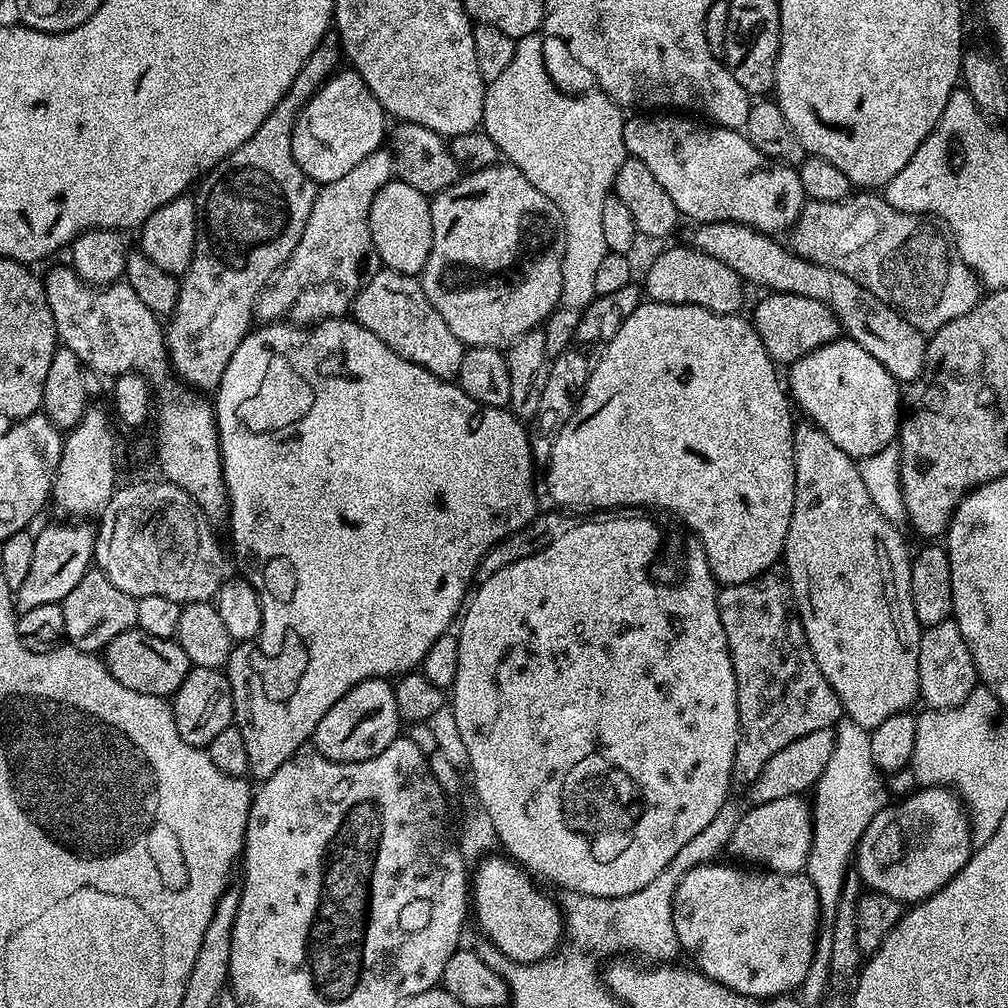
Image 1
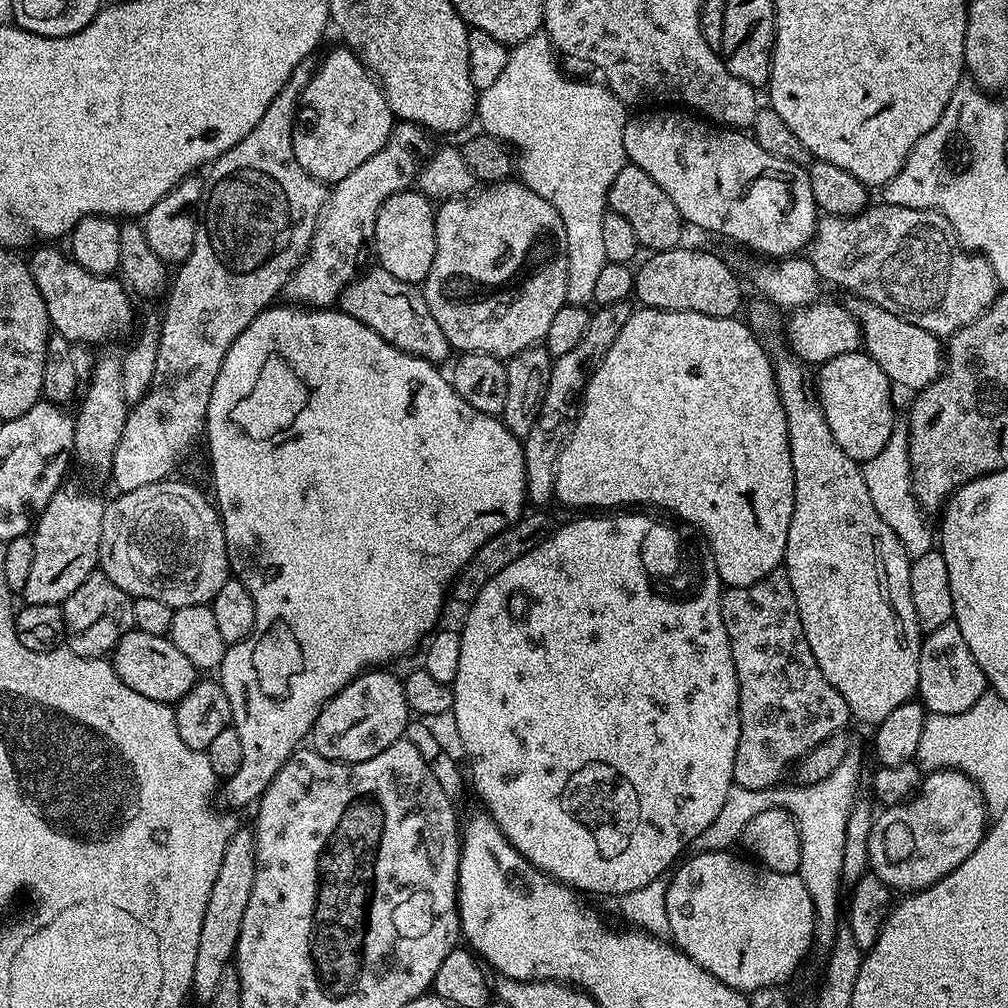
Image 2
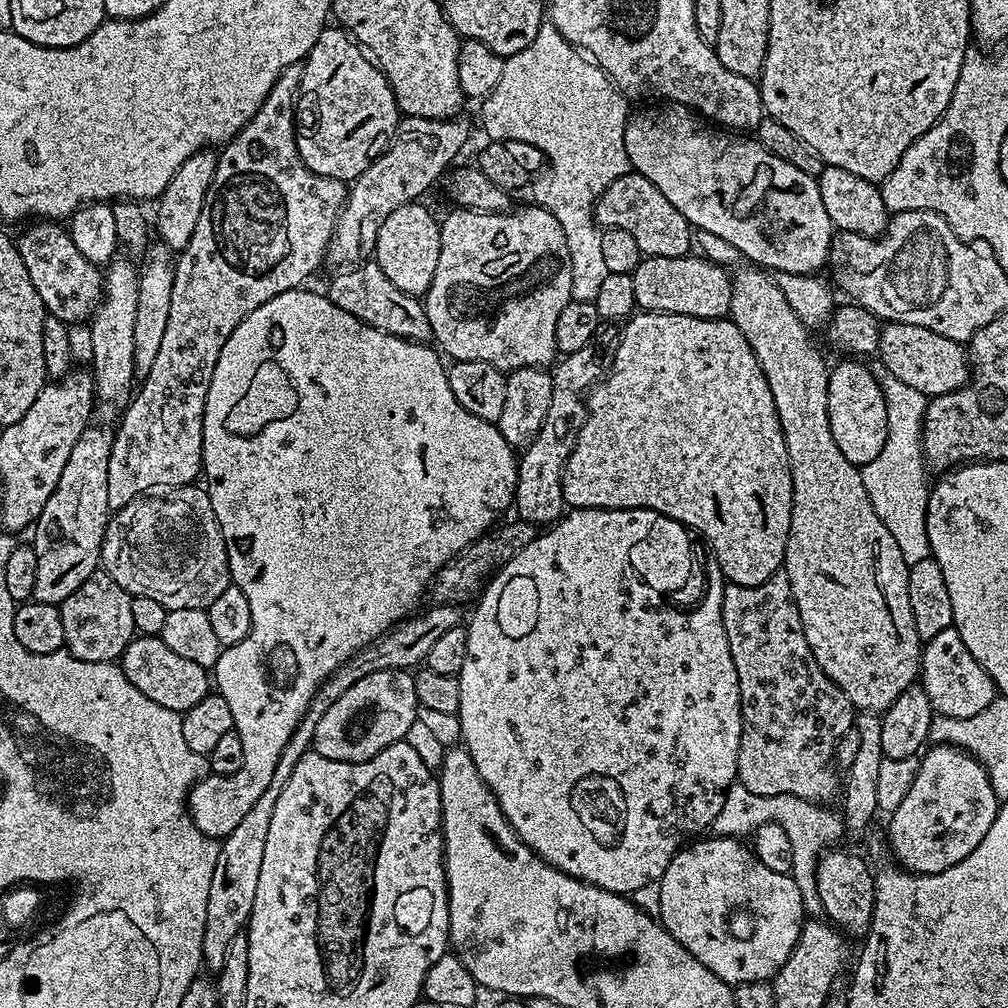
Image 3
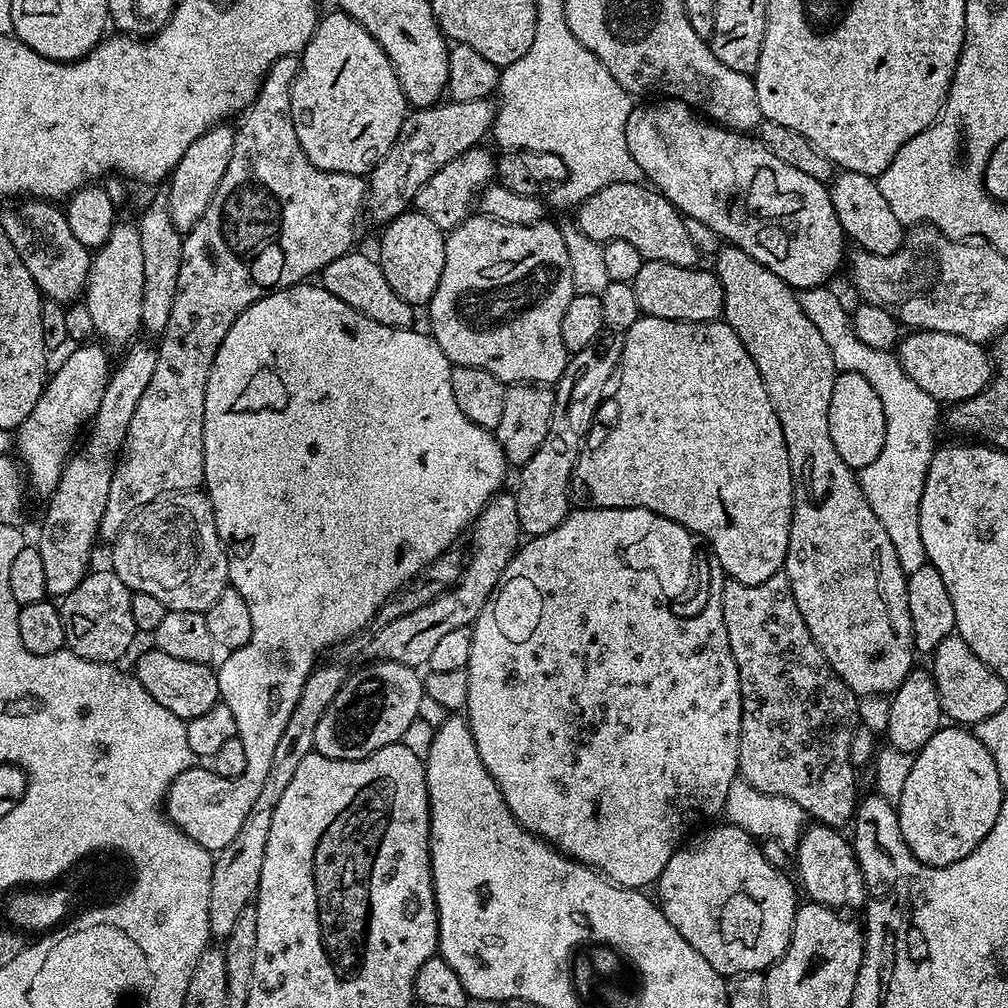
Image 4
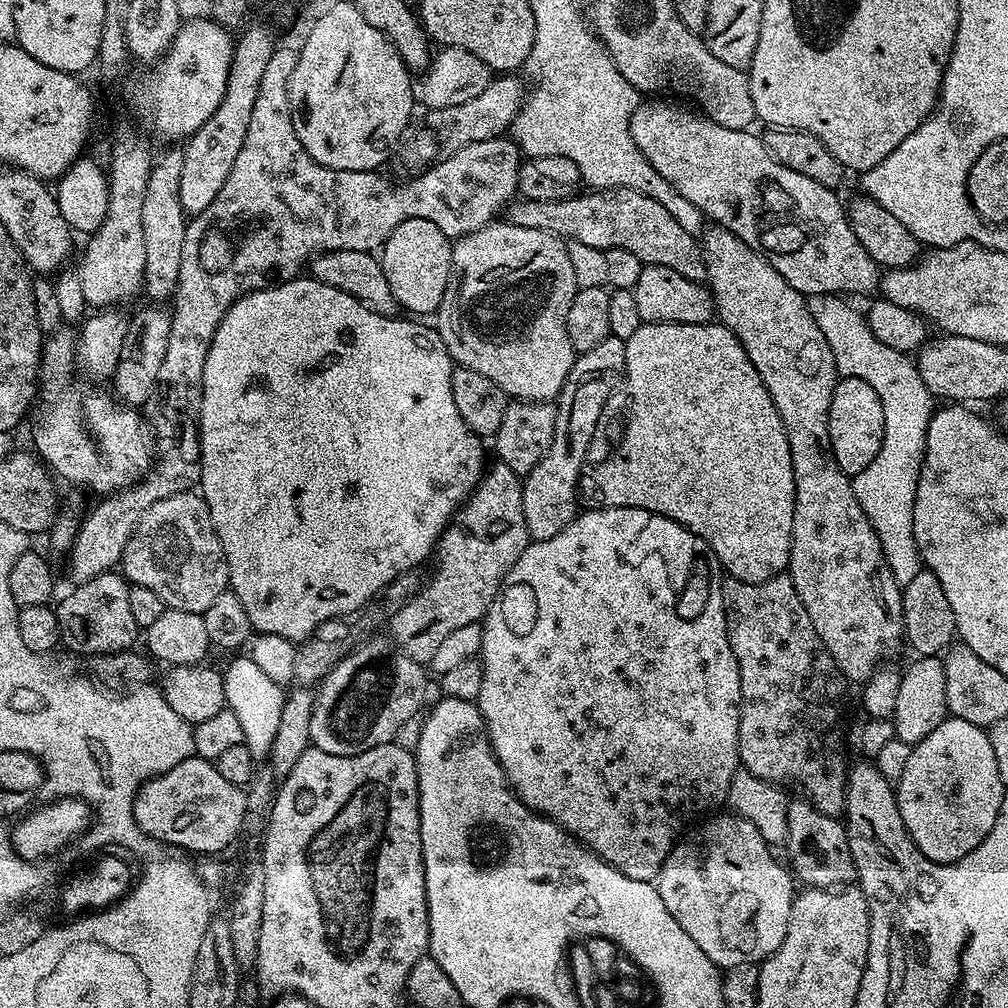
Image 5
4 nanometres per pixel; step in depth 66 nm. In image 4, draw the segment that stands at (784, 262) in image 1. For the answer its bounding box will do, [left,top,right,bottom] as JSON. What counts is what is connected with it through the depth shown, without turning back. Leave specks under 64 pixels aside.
[898,331,994,406]

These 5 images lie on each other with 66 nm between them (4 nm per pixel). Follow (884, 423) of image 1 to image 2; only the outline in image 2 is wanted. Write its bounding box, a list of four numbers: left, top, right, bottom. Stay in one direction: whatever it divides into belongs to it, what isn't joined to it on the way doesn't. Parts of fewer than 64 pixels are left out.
[814,350,898,462]

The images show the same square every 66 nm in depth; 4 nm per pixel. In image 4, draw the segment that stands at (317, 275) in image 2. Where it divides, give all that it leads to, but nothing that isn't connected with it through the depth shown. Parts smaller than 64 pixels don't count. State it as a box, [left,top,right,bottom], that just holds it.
[366,99,496,226]

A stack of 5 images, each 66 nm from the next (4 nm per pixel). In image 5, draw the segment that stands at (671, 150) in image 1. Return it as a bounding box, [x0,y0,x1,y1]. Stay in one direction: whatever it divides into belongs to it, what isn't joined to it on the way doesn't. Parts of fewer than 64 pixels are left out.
[630,98,881,298]

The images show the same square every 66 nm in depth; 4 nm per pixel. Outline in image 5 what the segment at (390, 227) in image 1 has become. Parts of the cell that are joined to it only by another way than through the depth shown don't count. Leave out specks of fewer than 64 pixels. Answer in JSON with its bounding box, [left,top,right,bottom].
[378,218,452,318]

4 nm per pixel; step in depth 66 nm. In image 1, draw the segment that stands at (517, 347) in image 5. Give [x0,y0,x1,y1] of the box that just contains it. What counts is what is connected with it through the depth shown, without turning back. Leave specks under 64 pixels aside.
[418,162,564,348]

